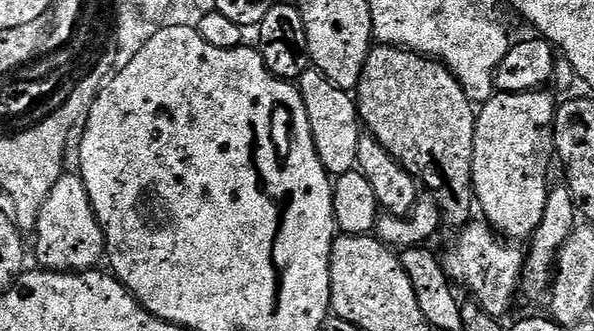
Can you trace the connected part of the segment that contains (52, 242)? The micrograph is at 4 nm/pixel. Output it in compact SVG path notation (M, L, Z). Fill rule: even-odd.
M66 172L51 188L51 196L43 204L37 217L37 262L38 267L56 270L59 274L92 270L97 261L106 257L105 233L101 231L99 220L91 208L87 188L80 173Z

